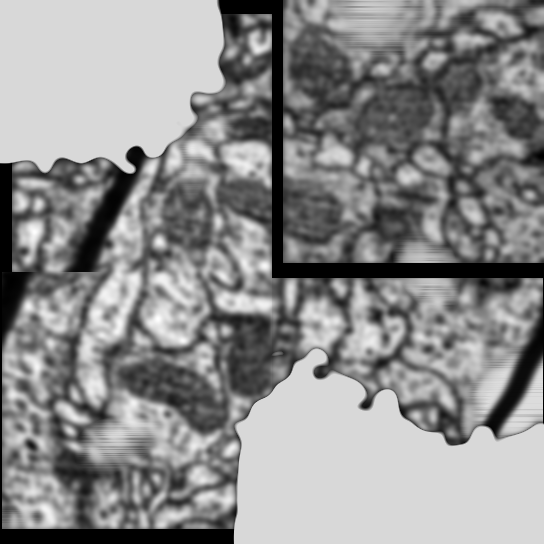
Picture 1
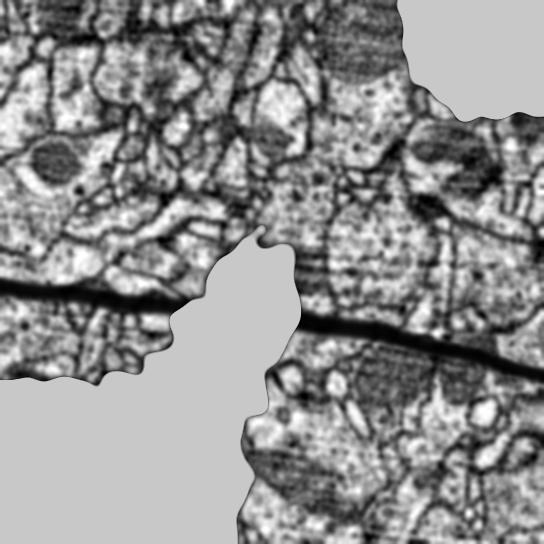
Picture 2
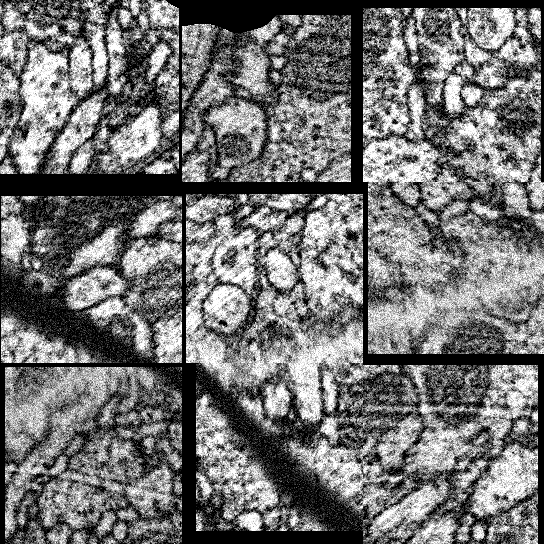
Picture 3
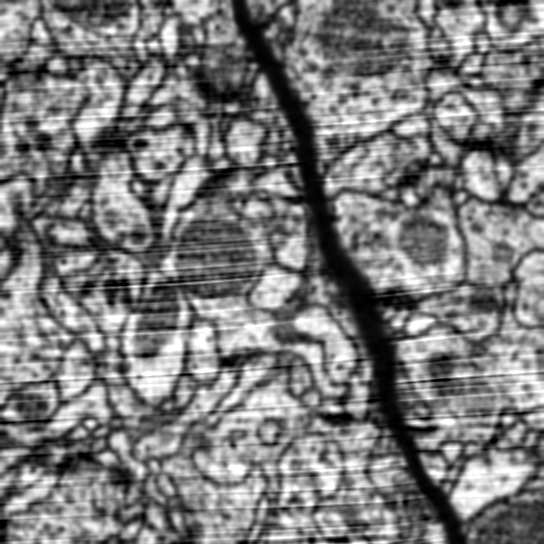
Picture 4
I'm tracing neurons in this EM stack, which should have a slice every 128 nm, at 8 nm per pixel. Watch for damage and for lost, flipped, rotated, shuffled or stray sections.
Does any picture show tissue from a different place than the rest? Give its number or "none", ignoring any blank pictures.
none

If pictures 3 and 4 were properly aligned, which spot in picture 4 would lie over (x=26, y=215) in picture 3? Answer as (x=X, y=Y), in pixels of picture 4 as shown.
(x=89, y=151)

